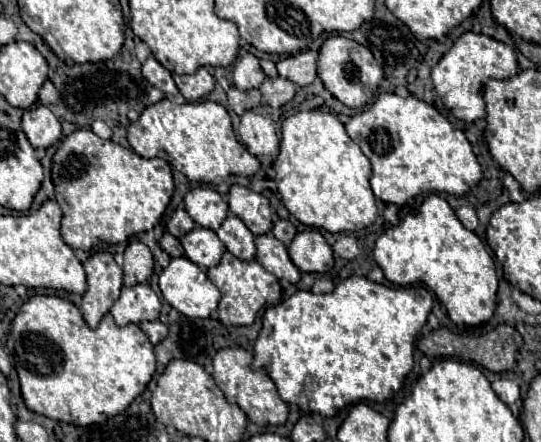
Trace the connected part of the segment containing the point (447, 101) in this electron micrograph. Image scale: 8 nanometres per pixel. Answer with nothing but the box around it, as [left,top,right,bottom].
[432,32,518,122]

